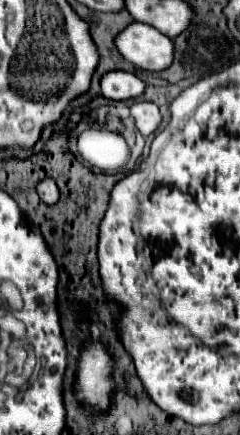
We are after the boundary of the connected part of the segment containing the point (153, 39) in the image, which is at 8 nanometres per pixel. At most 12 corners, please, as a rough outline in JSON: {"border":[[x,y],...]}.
{"border":[[131,22],[113,40],[137,68],[161,72],[173,62],[171,38]]}

